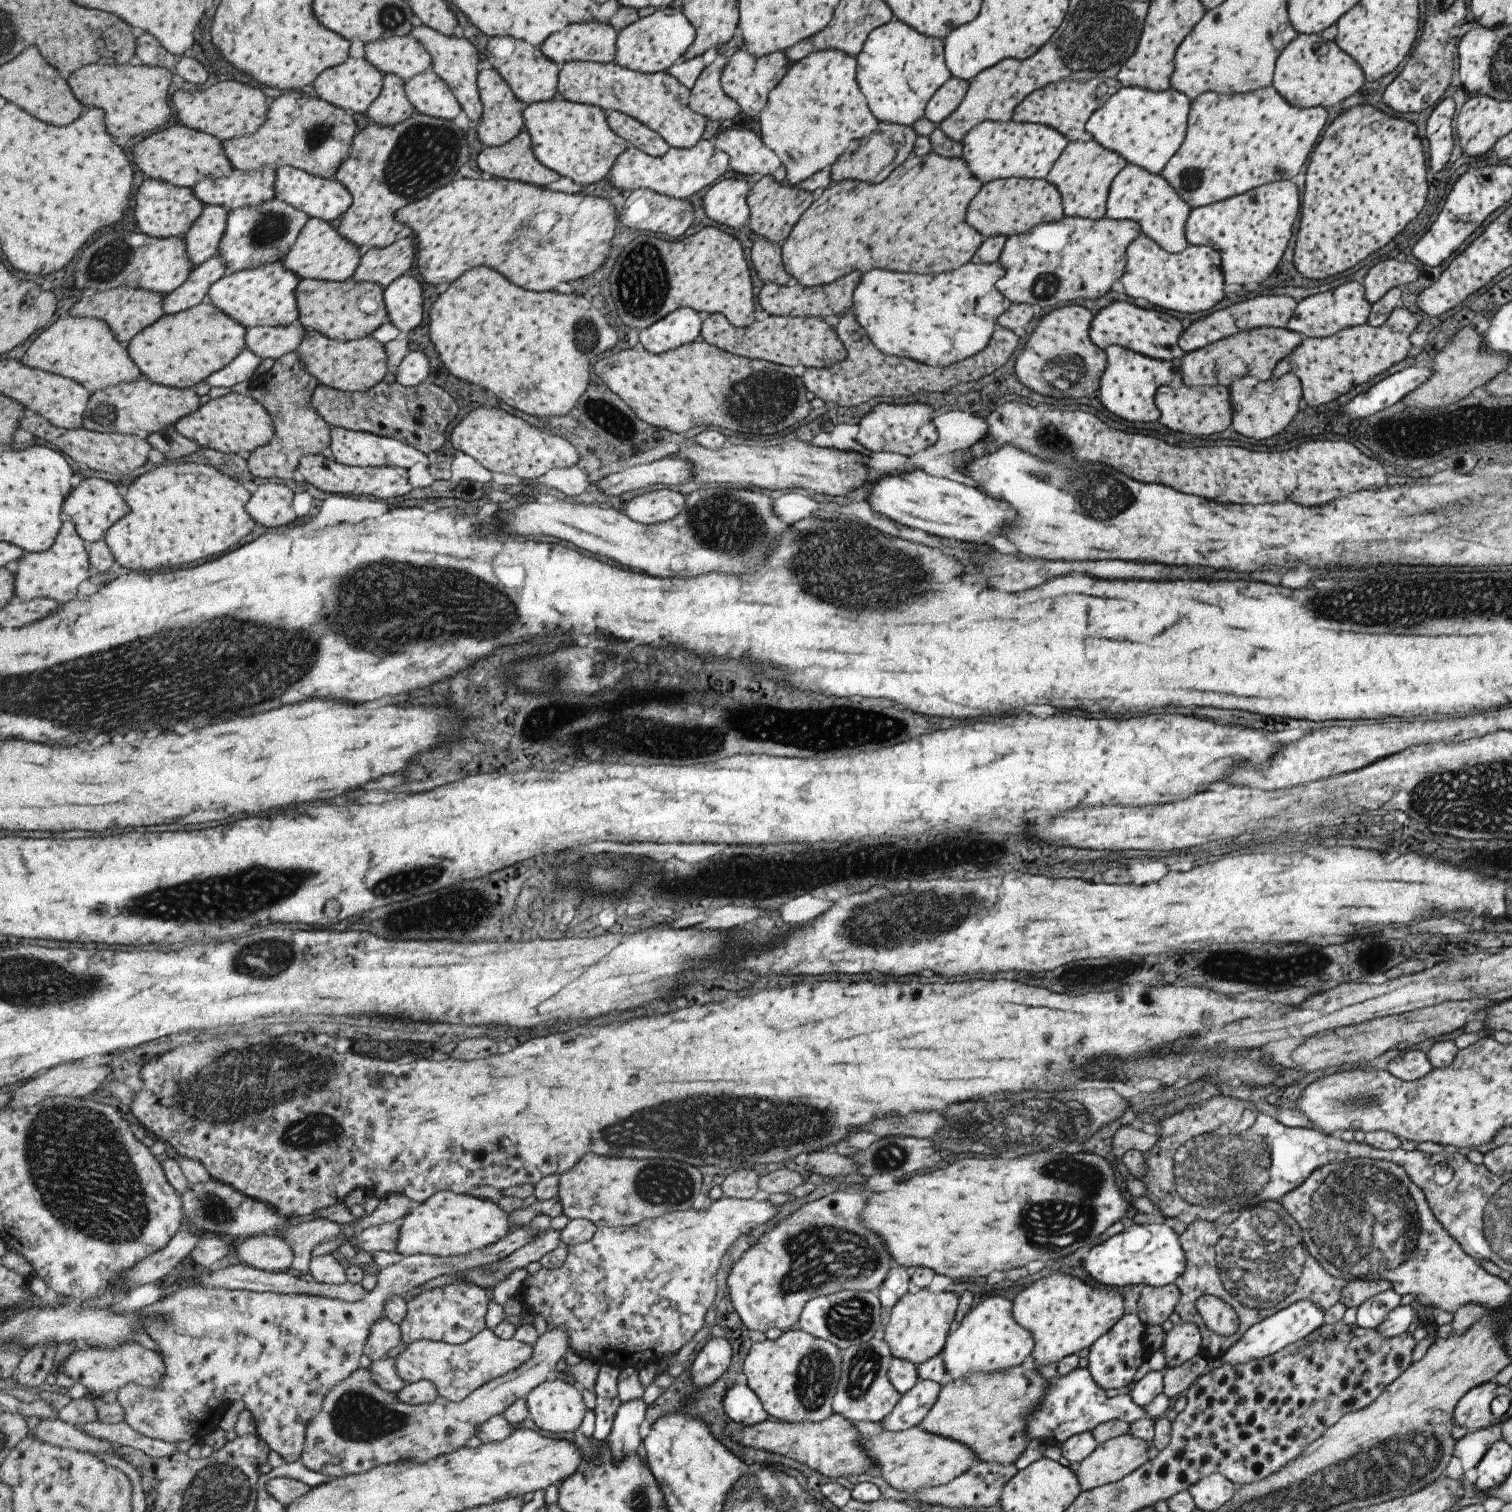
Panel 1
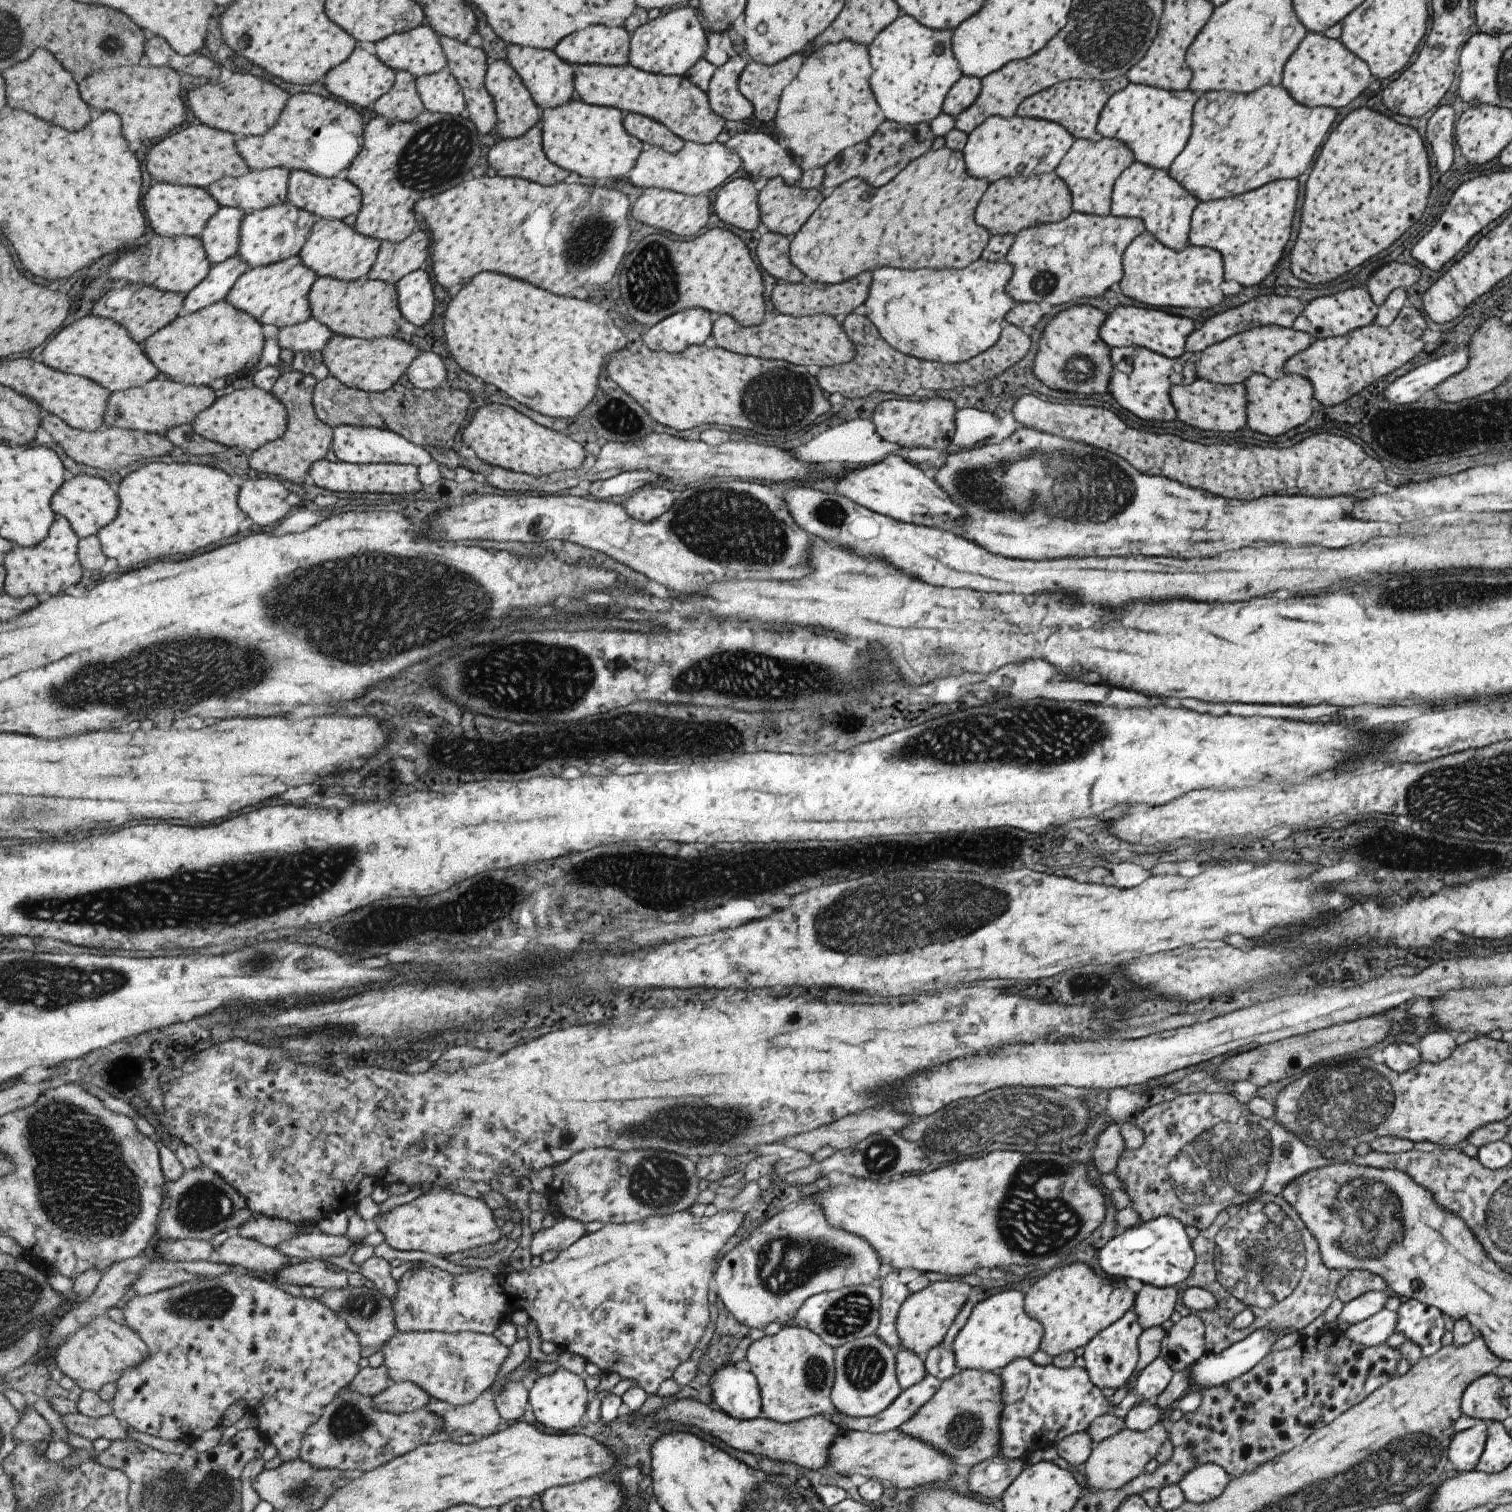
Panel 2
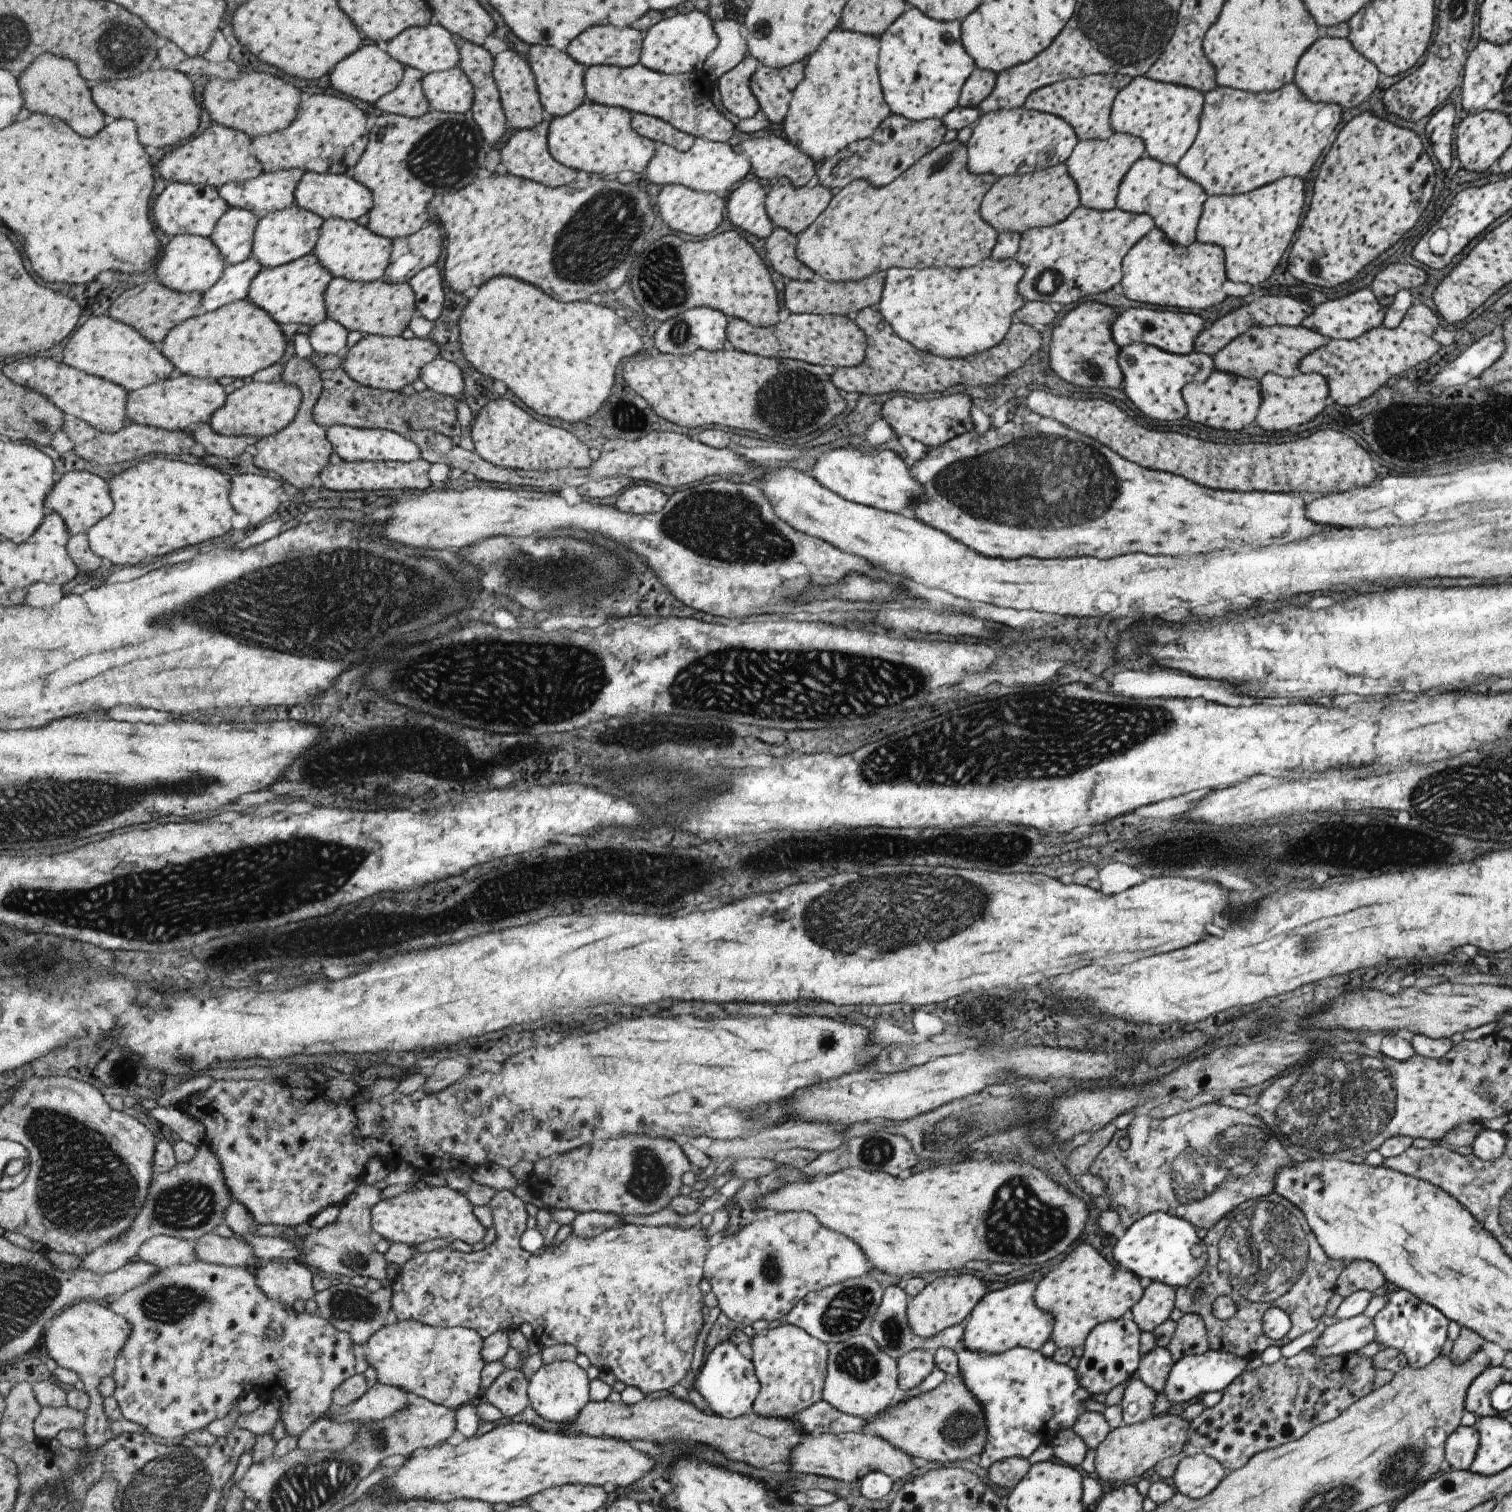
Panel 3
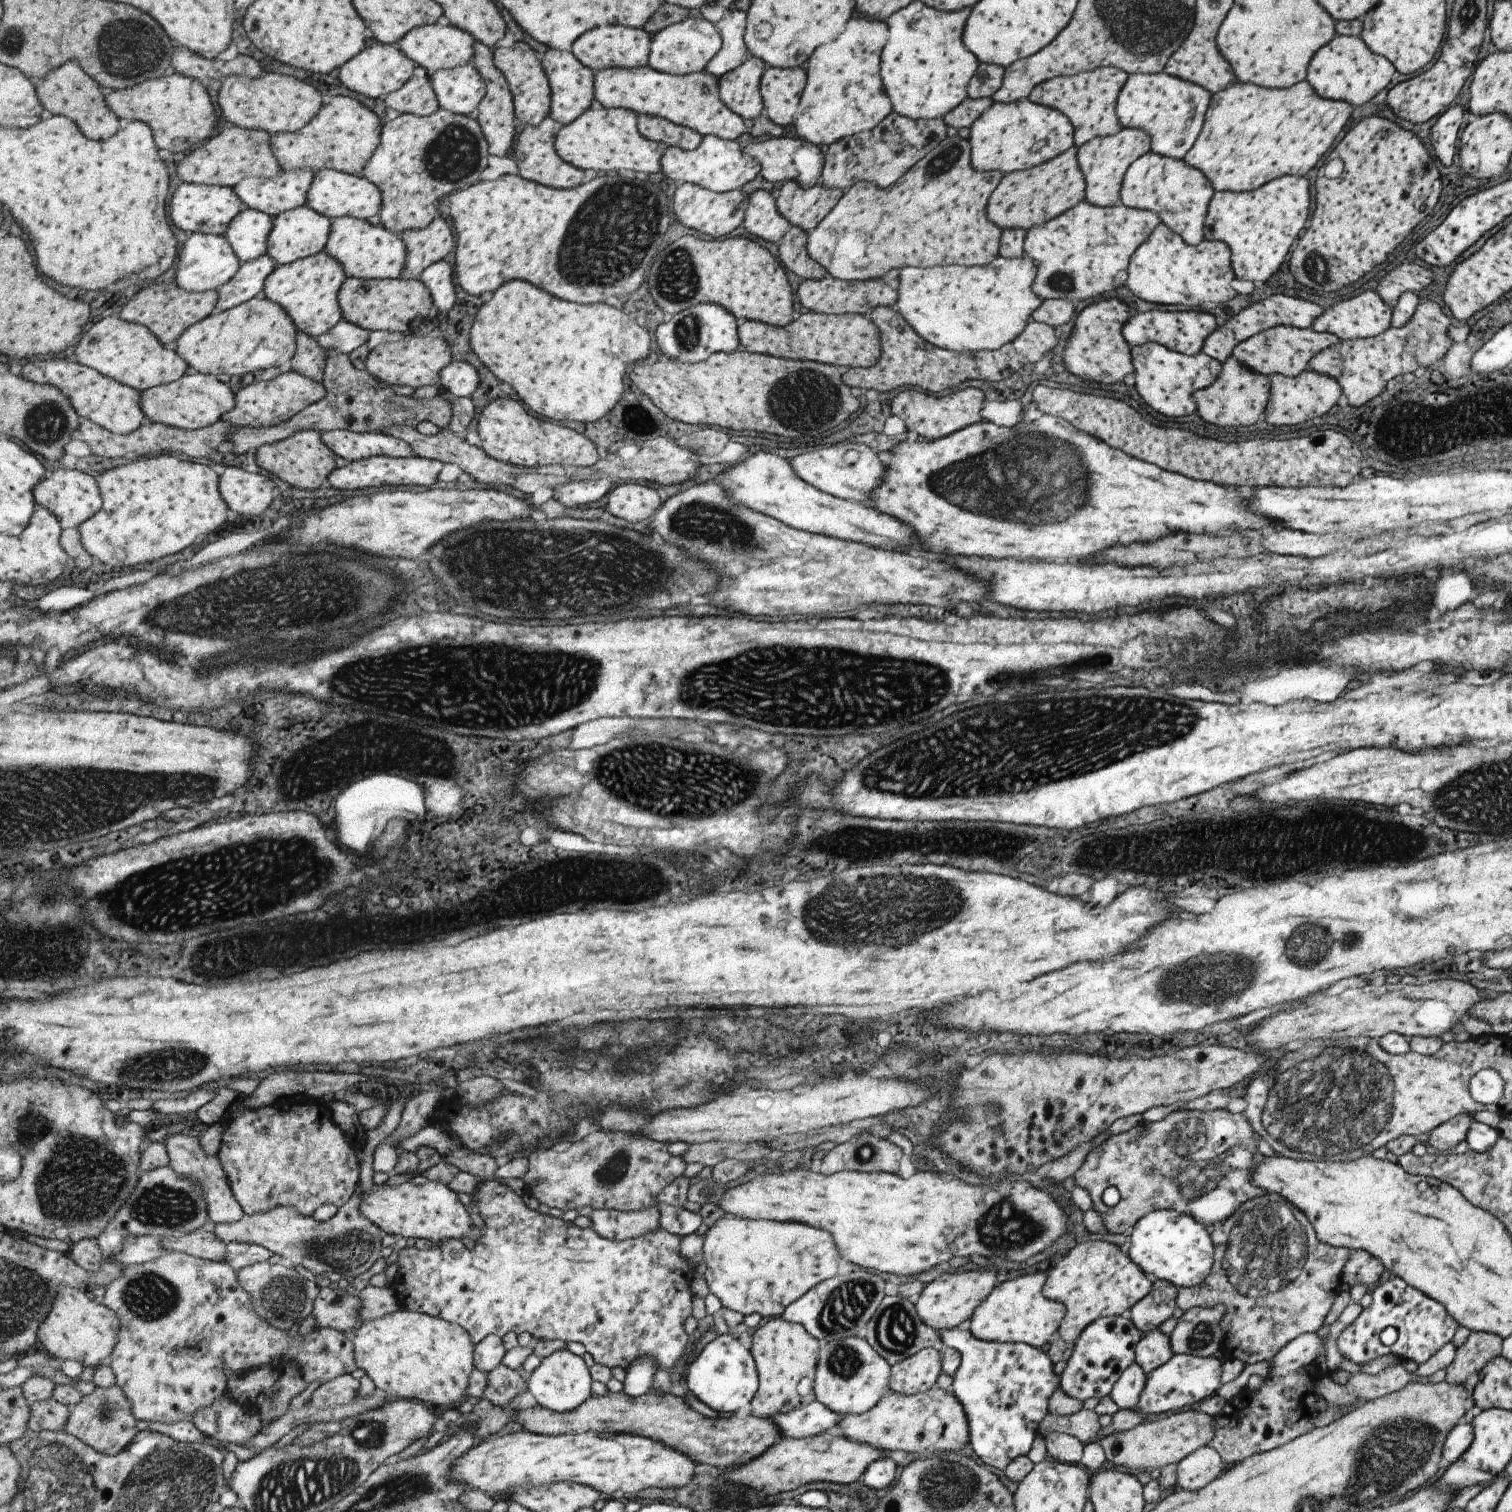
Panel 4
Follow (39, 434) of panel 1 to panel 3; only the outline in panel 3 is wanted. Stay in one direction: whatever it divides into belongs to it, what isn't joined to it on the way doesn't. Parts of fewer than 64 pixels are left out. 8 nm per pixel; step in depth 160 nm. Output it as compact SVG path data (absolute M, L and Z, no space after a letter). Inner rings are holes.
M66 416L64 424L65 434L74 443L75 453L86 460L95 464L117 464L117 462L127 462L127 460L138 460L149 454L181 454L185 448L191 452L191 448L197 444L197 441L188 431L170 431L154 426L145 426L131 422L123 430L116 433L110 433L95 428L85 420Z

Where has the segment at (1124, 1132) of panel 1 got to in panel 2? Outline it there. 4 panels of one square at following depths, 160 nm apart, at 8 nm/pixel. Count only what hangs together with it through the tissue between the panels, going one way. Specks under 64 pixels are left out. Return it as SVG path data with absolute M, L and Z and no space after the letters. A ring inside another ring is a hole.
M1117 1124L1107 1125L1099 1132L1090 1150L1091 1162L1100 1173L1112 1172L1123 1149L1123 1140Z

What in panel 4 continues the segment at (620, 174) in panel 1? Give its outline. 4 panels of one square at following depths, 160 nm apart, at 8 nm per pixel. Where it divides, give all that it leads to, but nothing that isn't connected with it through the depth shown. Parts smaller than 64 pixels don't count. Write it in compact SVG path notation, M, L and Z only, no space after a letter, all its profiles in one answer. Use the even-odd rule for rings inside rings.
M702 135L697 148L690 151L667 147L660 160L660 170L676 184L693 183L716 193L739 189L760 173L759 163L745 155L735 141Z

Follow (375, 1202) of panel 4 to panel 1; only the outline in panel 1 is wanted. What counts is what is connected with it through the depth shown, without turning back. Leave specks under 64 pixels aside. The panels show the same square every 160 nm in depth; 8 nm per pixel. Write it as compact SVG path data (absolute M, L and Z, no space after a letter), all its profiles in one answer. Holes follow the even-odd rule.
M442 1191L437 1192L437 1195L434 1195L432 1199L429 1199L427 1203L416 1204L411 1210L411 1214L407 1214L405 1218L401 1221L403 1226L401 1226L401 1234L399 1234L399 1244L397 1244L396 1252L403 1254L405 1256L412 1256L412 1255L435 1255L439 1257L453 1257L453 1256L461 1256L471 1254L471 1252L477 1252L483 1250L483 1248L492 1247L493 1244L497 1244L499 1240L503 1240L505 1237L509 1235L509 1228L513 1226L509 1224L509 1212L505 1212L503 1208L499 1204L488 1200L488 1199L481 1199L478 1197L473 1197L470 1195L455 1193L452 1191Z

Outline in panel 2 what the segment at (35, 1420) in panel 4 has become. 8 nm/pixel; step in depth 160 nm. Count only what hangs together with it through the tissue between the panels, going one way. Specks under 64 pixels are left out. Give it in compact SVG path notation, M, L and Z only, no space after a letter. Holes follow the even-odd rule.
M74 1412L63 1417L66 1427L73 1434L88 1438L91 1442L103 1437L111 1441L129 1439L125 1432L126 1424L121 1424L119 1418L114 1414L93 1418L83 1413Z

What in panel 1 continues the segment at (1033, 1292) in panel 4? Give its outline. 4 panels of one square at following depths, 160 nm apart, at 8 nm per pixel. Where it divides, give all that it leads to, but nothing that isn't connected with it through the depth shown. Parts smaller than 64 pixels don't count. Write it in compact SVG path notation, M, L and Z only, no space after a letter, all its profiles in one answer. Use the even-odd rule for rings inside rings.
M995 1294L995 1296L985 1296L983 1302L972 1307L959 1322L957 1328L945 1338L941 1362L943 1362L946 1374L955 1380L974 1374L1000 1372L1021 1365L1023 1360L1030 1355L1031 1348L1033 1348L1033 1340L1029 1332L1025 1331L1025 1328L1017 1326L1011 1318L1011 1302L1007 1298Z

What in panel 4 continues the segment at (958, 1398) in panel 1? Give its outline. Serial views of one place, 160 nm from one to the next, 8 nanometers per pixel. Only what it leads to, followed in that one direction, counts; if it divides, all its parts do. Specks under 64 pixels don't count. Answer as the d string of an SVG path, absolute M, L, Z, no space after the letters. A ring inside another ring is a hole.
M937 1385L914 1395L892 1393L880 1398L864 1413L840 1415L833 1433L876 1449L903 1450L919 1456L957 1452L968 1442L968 1424L963 1407L951 1391Z

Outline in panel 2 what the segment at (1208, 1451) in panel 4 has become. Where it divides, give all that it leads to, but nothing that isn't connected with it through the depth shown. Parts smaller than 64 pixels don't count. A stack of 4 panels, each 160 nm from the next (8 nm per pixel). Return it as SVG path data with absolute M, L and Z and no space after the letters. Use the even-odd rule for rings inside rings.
M1205 1463L1189 1469L1177 1482L1184 1500L1204 1503L1224 1491L1231 1477L1215 1463Z

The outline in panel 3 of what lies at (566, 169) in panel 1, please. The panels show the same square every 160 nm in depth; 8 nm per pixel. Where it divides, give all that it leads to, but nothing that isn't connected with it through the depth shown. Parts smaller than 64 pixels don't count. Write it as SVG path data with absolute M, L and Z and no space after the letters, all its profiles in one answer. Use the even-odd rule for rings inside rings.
M589 100L575 112L552 118L548 143L558 161L590 175L604 176L621 170L641 172L655 155L657 143L638 134L631 125L632 113L621 107L608 107Z

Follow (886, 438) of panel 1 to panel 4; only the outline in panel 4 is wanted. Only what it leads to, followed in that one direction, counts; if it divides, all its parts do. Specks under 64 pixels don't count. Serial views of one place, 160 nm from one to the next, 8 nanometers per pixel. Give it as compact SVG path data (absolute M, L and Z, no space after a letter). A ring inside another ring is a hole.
M974 387L957 390L946 396L931 396L927 392L903 390L890 402L890 412L904 420L907 430L914 430L923 440L935 440L973 423L983 421L980 410L985 401L983 391Z

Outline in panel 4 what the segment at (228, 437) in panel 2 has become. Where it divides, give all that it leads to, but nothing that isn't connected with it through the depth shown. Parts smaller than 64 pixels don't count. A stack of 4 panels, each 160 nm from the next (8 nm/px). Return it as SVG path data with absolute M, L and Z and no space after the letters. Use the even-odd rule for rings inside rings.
M286 368L270 381L255 381L249 386L236 390L236 405L231 412L224 414L224 421L234 424L235 428L272 427L288 421L297 413L304 411L309 405L323 400L328 389L300 372Z

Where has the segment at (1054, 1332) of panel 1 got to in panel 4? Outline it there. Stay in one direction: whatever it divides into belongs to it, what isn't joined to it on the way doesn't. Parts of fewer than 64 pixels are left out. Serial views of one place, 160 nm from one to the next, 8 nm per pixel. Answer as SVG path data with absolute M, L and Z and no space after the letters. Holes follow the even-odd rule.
M1105 1239L1083 1241L1070 1248L1066 1256L1047 1273L1042 1293L1045 1298L1056 1300L1065 1307L1065 1314L1061 1319L1057 1332L1064 1342L1073 1343L1077 1335L1095 1319L1117 1316L1123 1310L1129 1310L1137 1301L1140 1301L1151 1290L1152 1283L1147 1280L1145 1273L1135 1264L1124 1248L1119 1248Z

